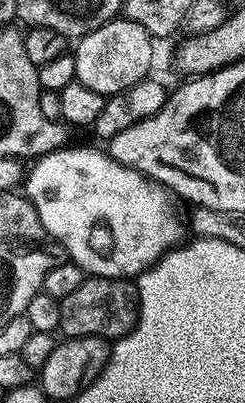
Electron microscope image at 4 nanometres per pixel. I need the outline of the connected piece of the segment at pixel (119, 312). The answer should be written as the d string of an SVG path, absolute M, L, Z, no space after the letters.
M85 276L82 287L77 287L70 295L60 298L60 320L59 332L65 338L69 337L103 337L115 339L124 337L136 325L136 319L140 315L140 302L136 296L136 286L131 280L118 277L94 277Z

